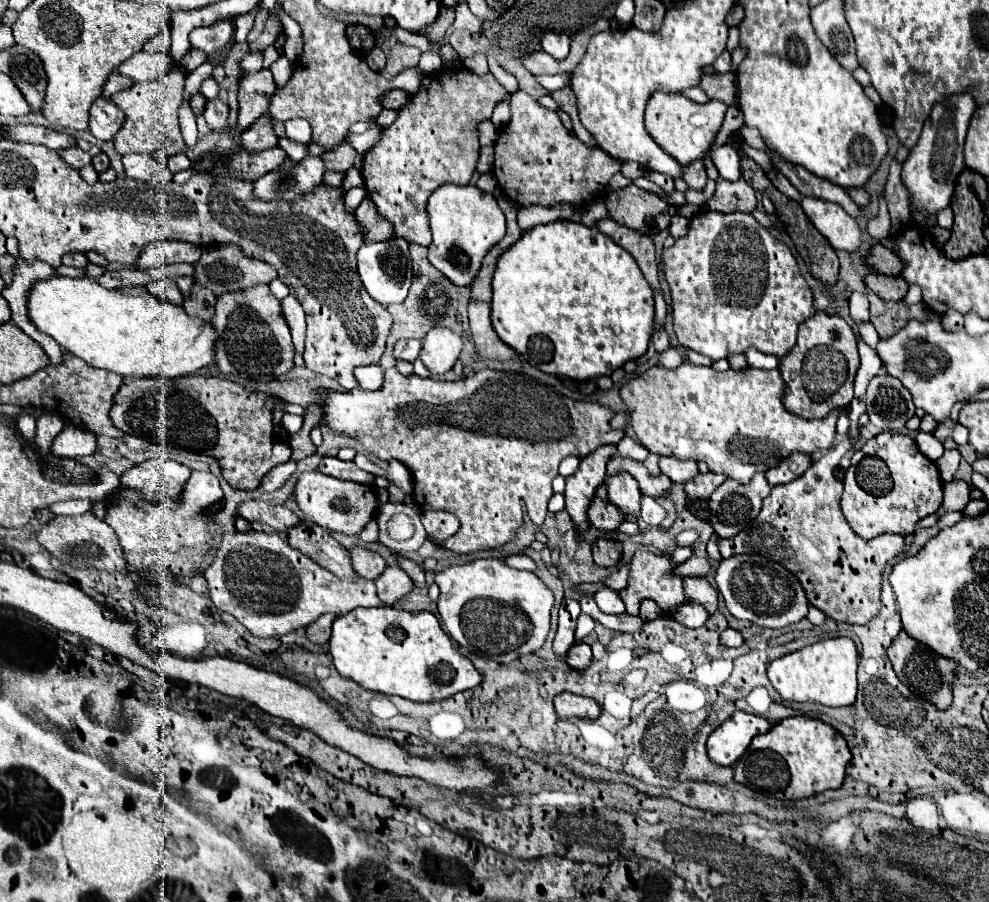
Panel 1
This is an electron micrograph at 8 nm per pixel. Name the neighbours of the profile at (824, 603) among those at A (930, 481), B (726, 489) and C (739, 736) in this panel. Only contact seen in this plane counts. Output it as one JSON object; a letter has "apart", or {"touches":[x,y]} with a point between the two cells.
{"A":{"touches":[854,530]},"B":{"touches":[752,521]},"C":"apart"}

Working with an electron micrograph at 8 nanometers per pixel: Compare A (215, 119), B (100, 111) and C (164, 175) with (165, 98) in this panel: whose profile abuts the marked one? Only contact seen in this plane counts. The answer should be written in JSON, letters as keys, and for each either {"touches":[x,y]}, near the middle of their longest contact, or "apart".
{"A":"apart","B":{"touches":[124,116]},"C":{"touches":[135,152]}}

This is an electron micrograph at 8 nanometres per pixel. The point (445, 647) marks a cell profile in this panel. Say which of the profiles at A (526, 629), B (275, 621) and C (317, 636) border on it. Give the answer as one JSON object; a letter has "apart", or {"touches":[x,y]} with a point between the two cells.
{"A":{"touches":[448,635]},"B":{"touches":[360,606]},"C":{"touches":[331,629]}}

